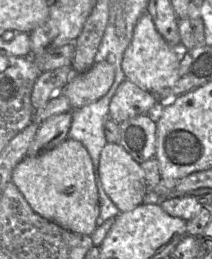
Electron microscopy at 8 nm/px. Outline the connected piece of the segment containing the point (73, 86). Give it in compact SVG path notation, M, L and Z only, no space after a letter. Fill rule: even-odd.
M106 61L94 63L92 68L83 74L74 73L61 92L69 99L72 109L79 109L104 96L111 87L115 77L114 66Z

